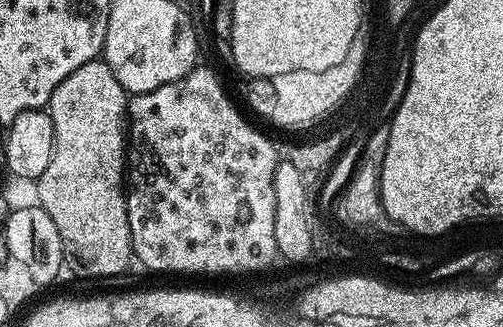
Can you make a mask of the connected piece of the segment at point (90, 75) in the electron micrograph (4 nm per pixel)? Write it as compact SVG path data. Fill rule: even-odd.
M96 59L70 73L57 87L57 91L53 91L49 102L55 146L53 159L49 159L45 175L41 175L37 182L37 204L49 215L49 219L53 219L53 224L62 229L80 278L126 274L129 268L124 262L133 255L125 192L125 114L128 100L129 95L121 83L117 83L106 61Z

